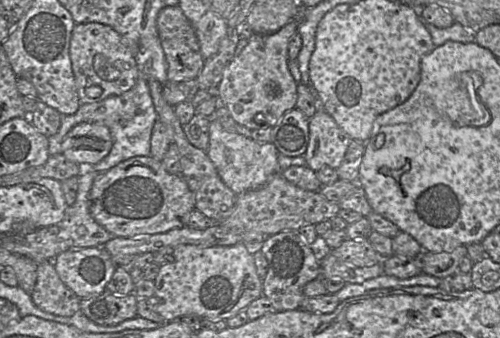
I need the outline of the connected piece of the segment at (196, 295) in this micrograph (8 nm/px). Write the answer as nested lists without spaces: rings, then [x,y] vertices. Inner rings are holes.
[[[178,245],[173,250],[173,261],[161,265],[154,280],[156,312],[167,322],[186,316],[227,320],[262,296],[262,281],[249,245]]]

